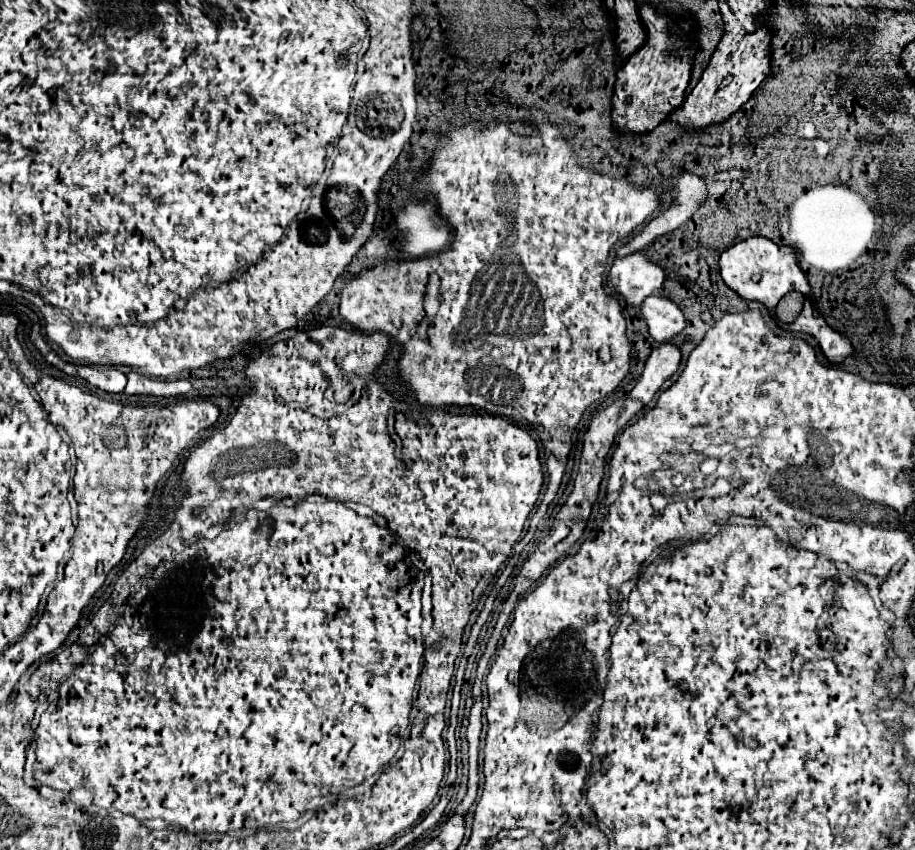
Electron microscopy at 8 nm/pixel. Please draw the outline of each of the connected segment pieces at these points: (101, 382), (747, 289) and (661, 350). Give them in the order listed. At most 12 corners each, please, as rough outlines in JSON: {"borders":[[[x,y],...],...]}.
{"borders":[[[31,329],[31,341],[41,355],[65,371],[79,375],[91,385],[121,393],[127,385],[119,369],[95,369],[63,361],[43,339]],[[749,237],[721,253],[723,281],[777,305],[811,289],[793,247]],[[679,349],[651,351],[631,397],[647,405],[679,369]]]}

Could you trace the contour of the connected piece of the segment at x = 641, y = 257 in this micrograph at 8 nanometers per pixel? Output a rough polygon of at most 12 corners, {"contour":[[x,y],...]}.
{"contour":[[643,251],[615,259],[607,285],[641,305],[665,281]]}

